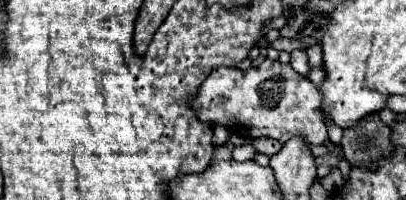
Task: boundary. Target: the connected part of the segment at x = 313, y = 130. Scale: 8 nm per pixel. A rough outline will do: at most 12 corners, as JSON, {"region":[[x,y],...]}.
{"region":[[290,64],[218,66],[198,120],[256,140],[328,142],[322,94]]}

